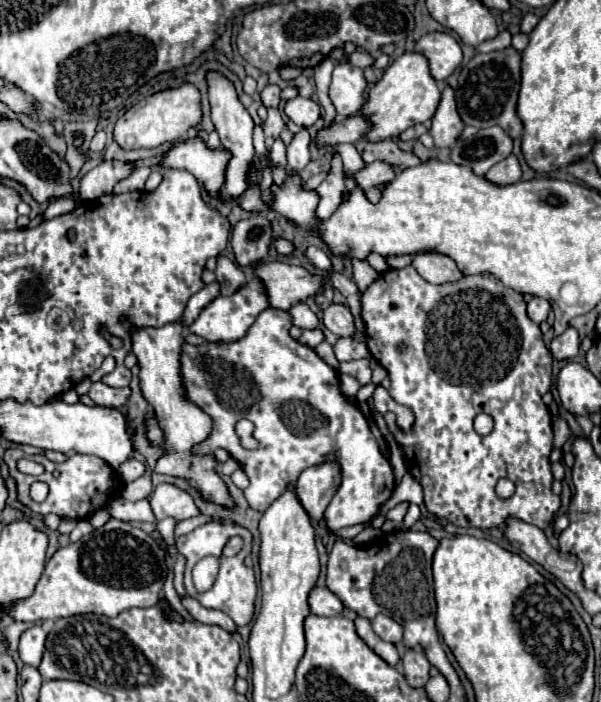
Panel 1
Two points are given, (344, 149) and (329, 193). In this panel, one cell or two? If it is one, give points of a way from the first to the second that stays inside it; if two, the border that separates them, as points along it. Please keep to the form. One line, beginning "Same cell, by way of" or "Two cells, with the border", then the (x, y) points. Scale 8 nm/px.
Two cells, with the border (333, 151), (340, 153), (340, 156), (342, 157), (345, 175)

